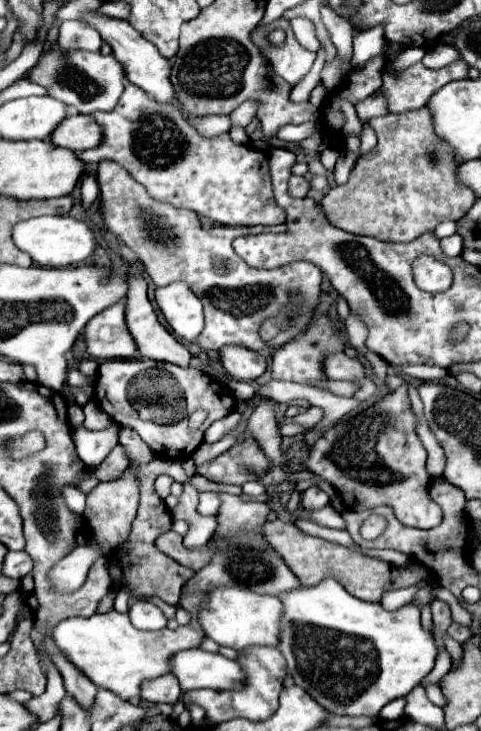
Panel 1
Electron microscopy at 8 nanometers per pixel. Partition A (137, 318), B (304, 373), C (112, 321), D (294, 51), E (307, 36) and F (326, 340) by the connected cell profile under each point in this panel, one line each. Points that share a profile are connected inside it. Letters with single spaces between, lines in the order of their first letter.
A
B F
C
D
E

